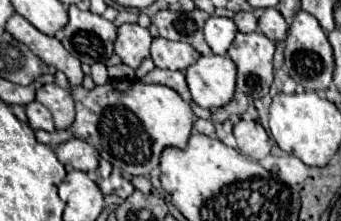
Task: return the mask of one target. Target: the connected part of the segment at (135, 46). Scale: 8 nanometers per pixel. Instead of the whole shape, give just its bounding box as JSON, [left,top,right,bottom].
[115,23,151,69]

